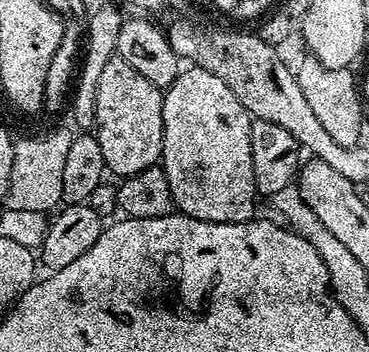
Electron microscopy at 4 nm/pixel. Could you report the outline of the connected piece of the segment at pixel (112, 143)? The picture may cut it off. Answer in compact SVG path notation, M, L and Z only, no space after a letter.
M112 57L110 63L102 67L102 75L98 79L94 134L109 174L117 173L120 179L138 175L138 171L146 171L161 160L164 152L163 102L162 90L150 83L150 79L138 75L138 71L120 57Z

